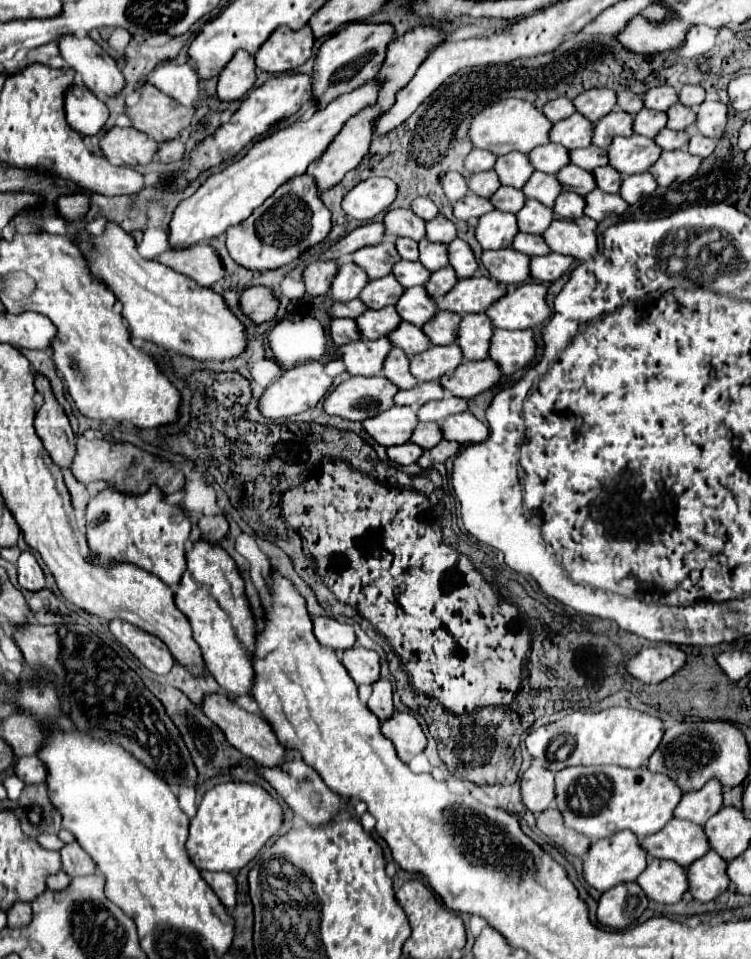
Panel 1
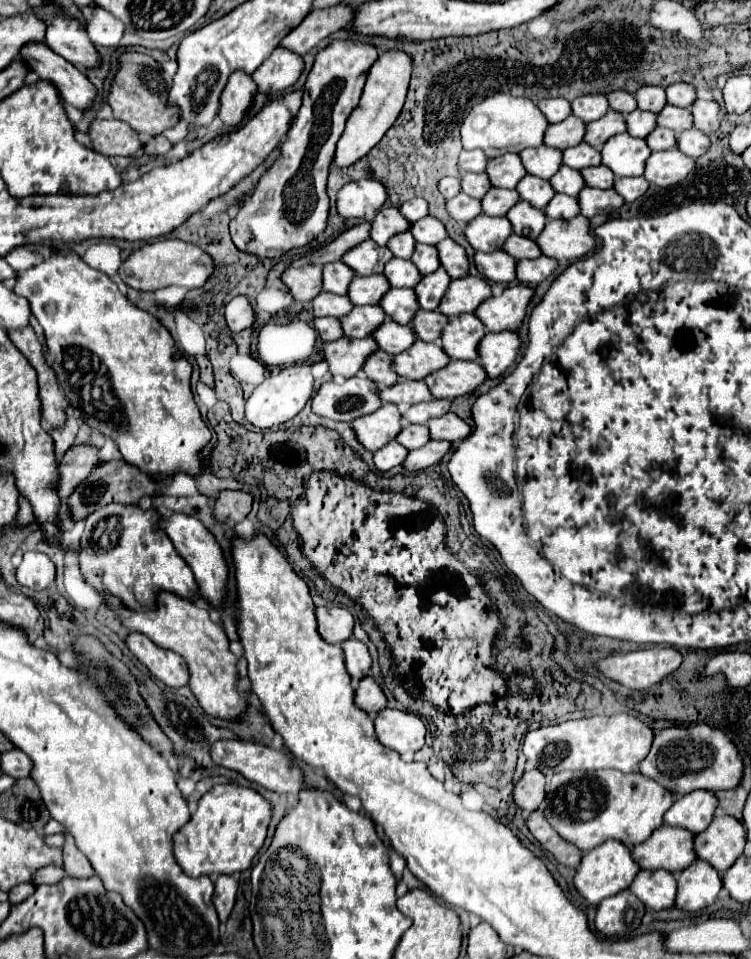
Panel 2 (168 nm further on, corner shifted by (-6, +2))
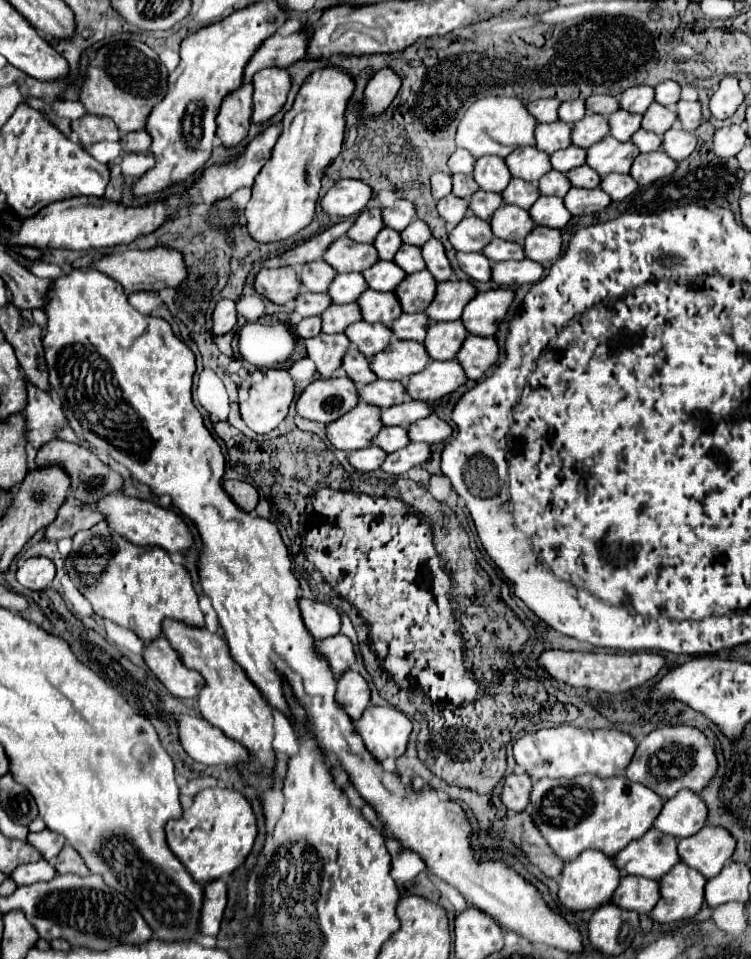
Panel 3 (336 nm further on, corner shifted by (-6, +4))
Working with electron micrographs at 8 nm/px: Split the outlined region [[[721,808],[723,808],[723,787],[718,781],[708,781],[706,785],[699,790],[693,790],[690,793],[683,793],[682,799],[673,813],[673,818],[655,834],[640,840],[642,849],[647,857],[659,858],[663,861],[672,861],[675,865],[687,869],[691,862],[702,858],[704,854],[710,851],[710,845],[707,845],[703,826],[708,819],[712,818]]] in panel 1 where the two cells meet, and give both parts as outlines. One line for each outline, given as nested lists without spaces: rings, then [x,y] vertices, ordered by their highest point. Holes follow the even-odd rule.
[[[713,780],[706,782],[699,790],[683,793],[673,817],[703,827],[721,808],[723,808],[723,787],[718,781]]]
[[[674,817],[662,830],[640,840],[640,845],[648,858],[672,861],[684,869],[711,850],[703,827]]]

